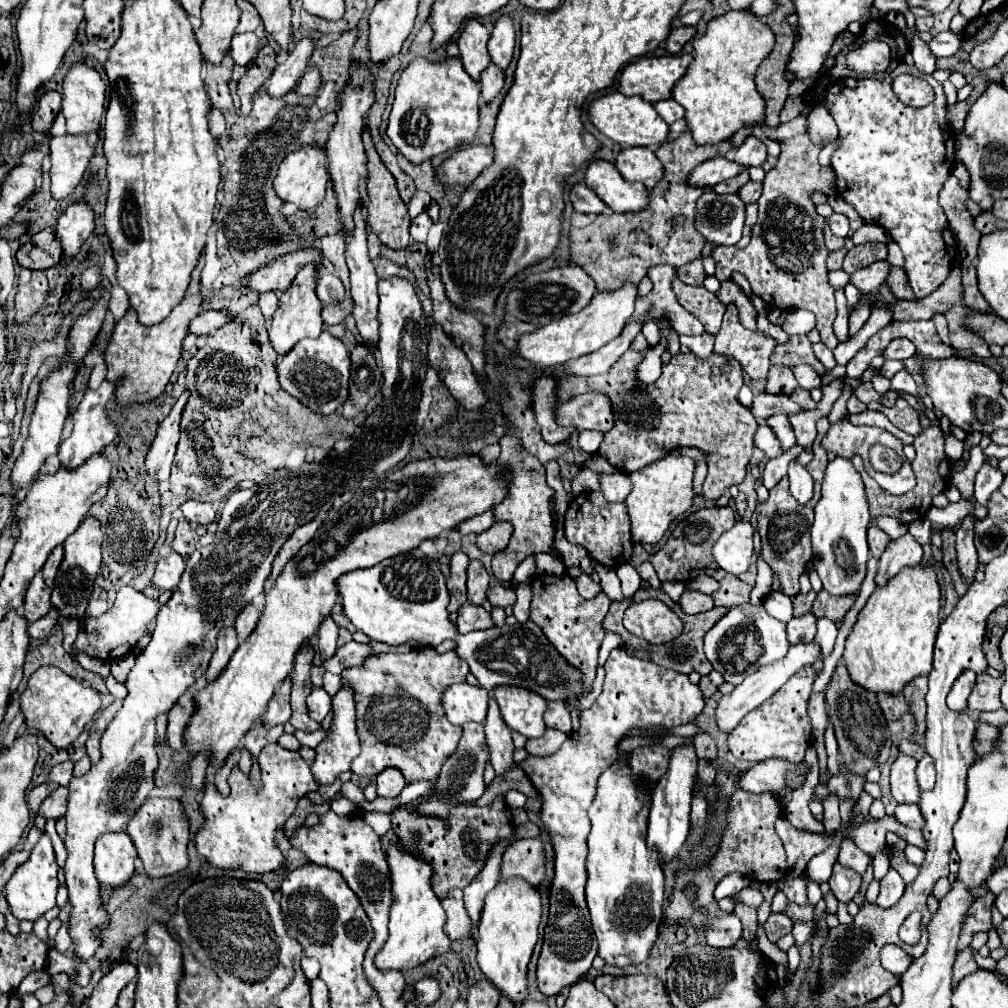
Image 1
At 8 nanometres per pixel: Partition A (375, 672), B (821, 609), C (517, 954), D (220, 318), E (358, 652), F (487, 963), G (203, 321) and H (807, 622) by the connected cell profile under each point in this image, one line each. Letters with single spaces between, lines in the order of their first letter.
A
B
C F
D G
E
H

